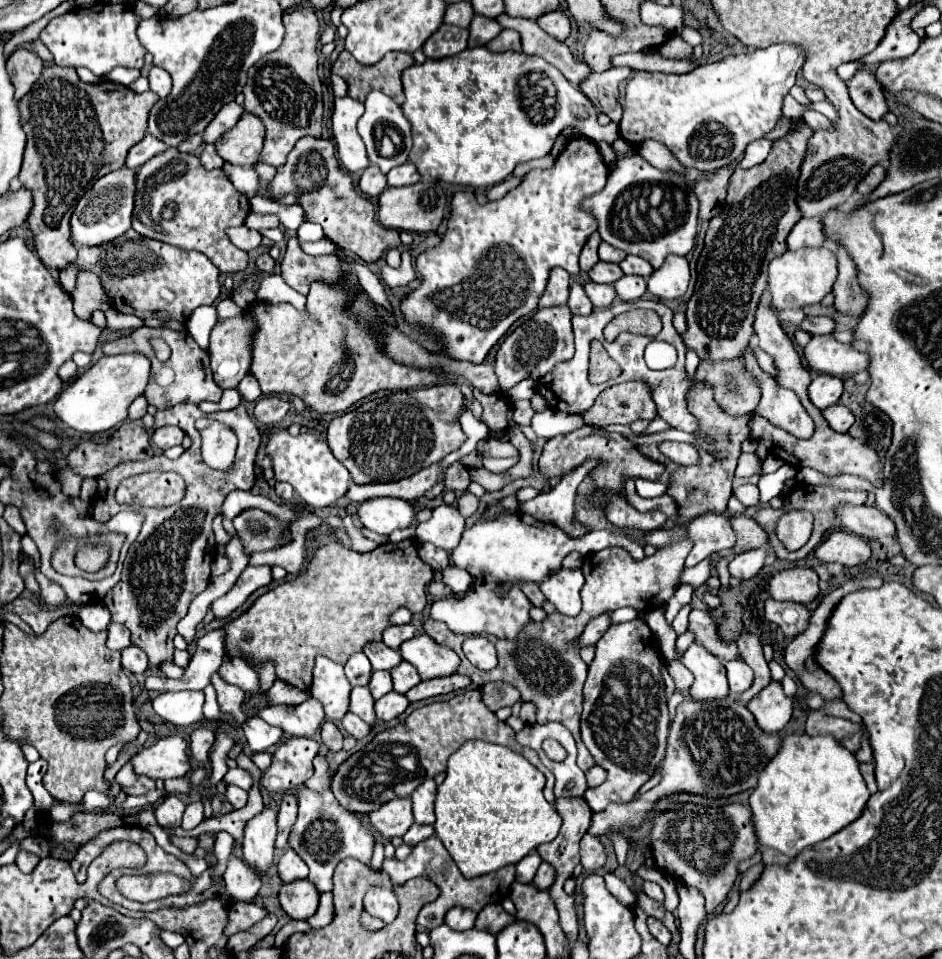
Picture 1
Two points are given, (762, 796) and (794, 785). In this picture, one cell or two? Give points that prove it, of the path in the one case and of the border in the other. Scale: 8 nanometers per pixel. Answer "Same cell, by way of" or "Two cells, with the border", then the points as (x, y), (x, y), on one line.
Same cell, by way of (774, 793)

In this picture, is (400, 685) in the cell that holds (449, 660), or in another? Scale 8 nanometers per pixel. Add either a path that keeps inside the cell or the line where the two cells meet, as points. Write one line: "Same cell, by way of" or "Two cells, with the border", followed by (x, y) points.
Two cells, with the border (403, 661), (409, 662), (410, 664), (412, 664), (412, 666), (416, 667), (417, 673), (420, 675), (421, 681)

